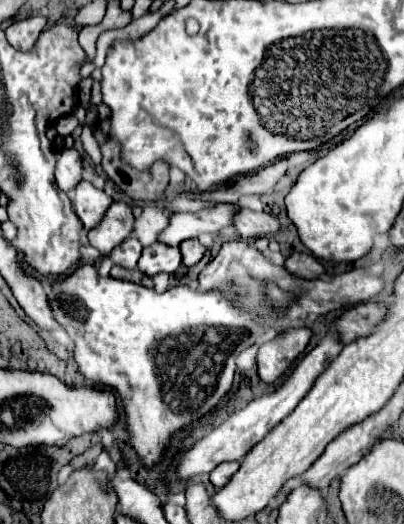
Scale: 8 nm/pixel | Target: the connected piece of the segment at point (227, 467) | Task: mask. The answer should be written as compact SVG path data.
M223 462L223 464L219 464L213 472L211 472L211 484L219 490L219 488L223 488L231 478L233 478L233 474L239 470L239 466L241 466L241 462Z

